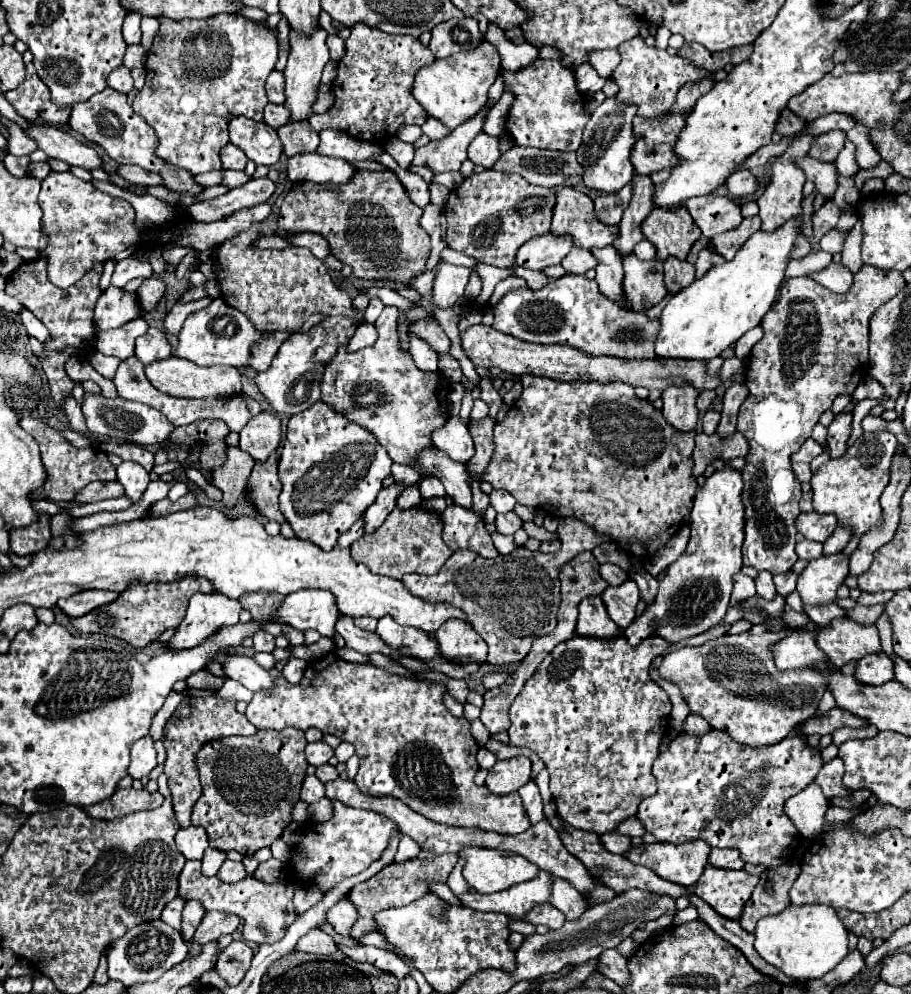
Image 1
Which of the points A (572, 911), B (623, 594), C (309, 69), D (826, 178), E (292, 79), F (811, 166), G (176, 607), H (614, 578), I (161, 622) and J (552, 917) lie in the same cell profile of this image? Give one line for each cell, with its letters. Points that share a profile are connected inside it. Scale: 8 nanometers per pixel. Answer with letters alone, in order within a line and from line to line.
A
B
C E
D F
G I
H
J

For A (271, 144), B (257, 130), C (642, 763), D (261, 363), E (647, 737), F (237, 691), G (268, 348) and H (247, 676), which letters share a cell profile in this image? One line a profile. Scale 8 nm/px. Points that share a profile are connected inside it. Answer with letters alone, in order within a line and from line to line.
A B
C E
D G
F
H

